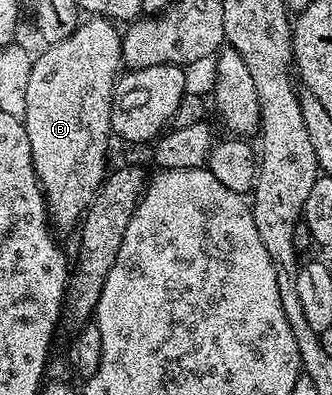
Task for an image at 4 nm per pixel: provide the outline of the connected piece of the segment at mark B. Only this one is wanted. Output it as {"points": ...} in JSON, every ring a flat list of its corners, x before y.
{"points":[[105,18,83,19,78,29,64,38,64,42,43,47,43,52,34,56,32,75,28,78,28,94,24,94,24,123,28,146,32,146,32,166,46,198,50,223,55,229,79,227,86,214,86,207,108,175,106,151,110,148,110,140,112,141,112,98,116,77,123,67,122,32,114,28,117,27]]}

